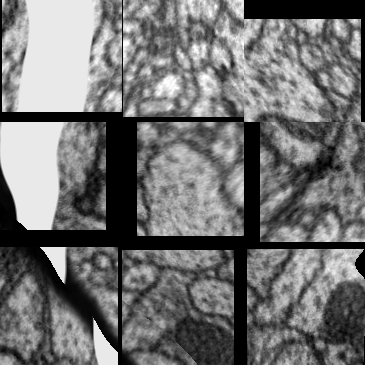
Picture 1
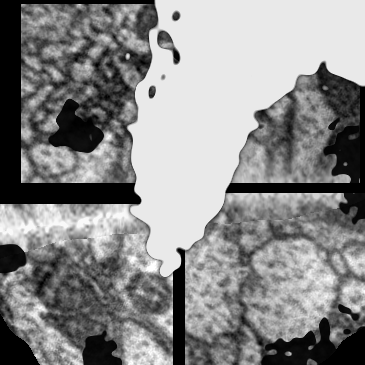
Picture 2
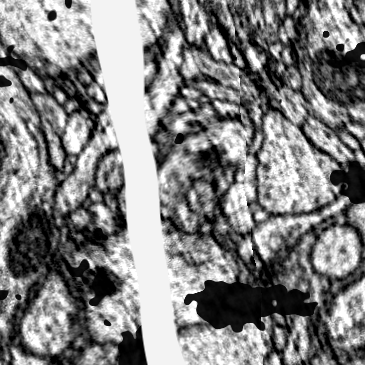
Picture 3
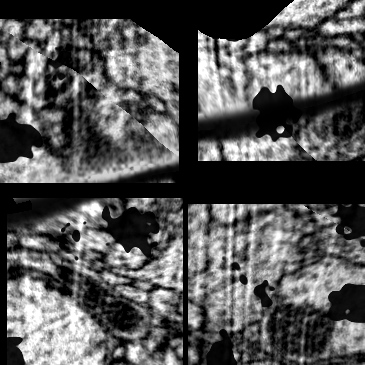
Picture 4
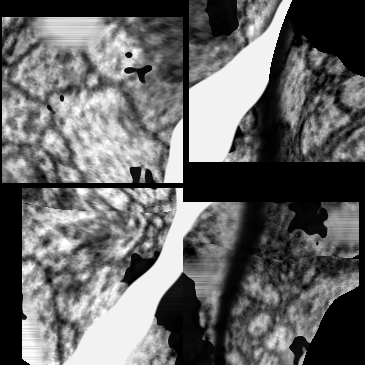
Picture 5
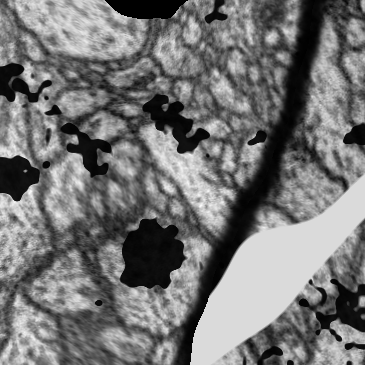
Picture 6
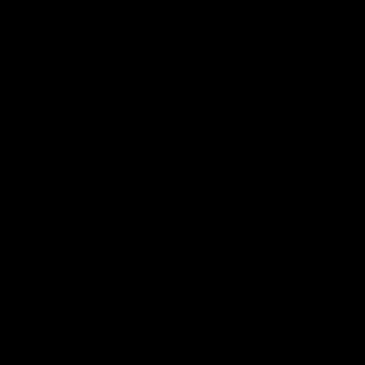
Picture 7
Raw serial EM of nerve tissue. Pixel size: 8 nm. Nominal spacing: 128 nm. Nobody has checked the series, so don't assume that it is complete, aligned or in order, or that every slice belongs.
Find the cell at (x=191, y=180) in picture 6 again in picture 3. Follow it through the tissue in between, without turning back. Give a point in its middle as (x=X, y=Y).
(x=238, y=204)

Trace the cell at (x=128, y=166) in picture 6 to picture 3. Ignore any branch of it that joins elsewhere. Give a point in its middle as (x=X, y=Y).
(x=111, y=172)

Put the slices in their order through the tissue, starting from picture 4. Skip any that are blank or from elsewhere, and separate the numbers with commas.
4, 5, 1, 2, 3, 6

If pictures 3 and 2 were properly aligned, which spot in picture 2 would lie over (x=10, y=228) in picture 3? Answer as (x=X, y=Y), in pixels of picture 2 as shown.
(x=56, y=314)

